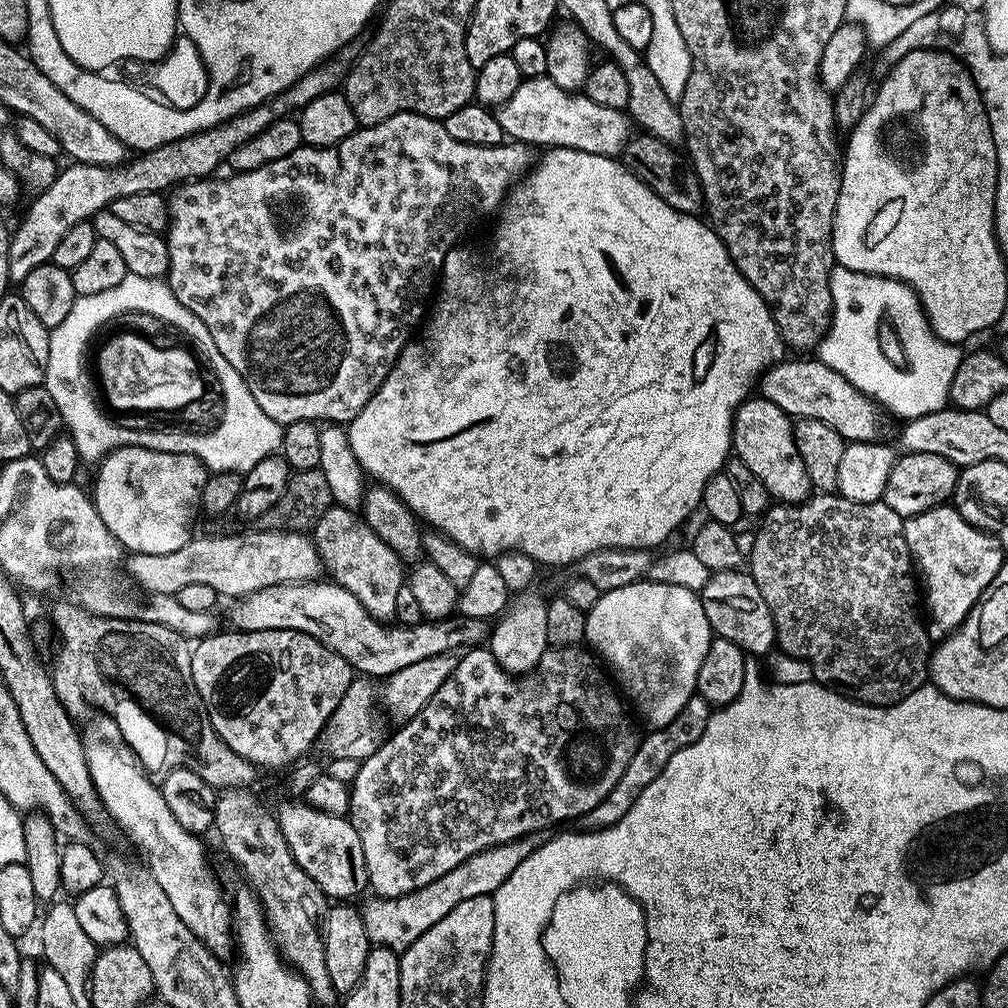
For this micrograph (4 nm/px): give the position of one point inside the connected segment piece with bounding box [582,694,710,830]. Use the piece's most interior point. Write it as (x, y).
(653, 752)

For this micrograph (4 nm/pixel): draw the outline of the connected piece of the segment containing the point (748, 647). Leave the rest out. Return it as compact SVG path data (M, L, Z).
M747 571L711 573L698 595L702 610L706 610L706 622L710 622L713 633L719 639L734 642L734 646L741 648L749 657L767 657L777 647L776 627L770 606L766 606L762 590L758 590L754 578Z

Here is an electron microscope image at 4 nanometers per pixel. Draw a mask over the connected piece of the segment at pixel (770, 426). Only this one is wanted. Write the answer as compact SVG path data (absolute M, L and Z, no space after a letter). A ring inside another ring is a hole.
M755 398L737 403L736 411L730 420L730 444L735 459L750 466L754 478L766 486L769 497L781 504L801 504L813 491L806 466L796 449L796 440L792 436L793 417L788 416L774 402Z

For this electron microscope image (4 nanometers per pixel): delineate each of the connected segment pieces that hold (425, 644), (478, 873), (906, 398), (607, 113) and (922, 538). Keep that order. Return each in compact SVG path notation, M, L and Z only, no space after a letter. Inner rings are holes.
M309 582L307 584L279 584L258 590L249 596L242 596L231 601L232 609L228 612L228 620L233 629L241 632L257 632L258 630L298 630L318 638L330 650L337 652L350 666L368 678L387 678L398 670L411 666L414 662L423 662L426 658L434 658L434 654L446 654L457 650L467 649L469 646L480 646L490 635L490 624L487 620L478 618L449 618L435 622L421 622L407 626L385 627L381 621L373 618L341 584L335 582Z
M536 834L524 836L521 840L511 840L466 858L466 862L442 874L442 878L434 878L434 882L405 896L387 900L384 896L373 895L372 900L362 904L369 941L373 945L392 948L398 954L403 954L410 945L418 942L418 938L422 938L422 934L426 934L426 930L430 930L430 926L434 926L434 922L442 922L442 918L446 918L446 914L450 914L450 910L454 910L458 902L466 902L466 898L495 894L498 886L502 886L502 882L506 882L506 878L510 878L510 874L514 874L514 870L518 870L518 866L541 843L541 837Z
M836 266L830 274L830 294L832 325L818 345L818 358L823 364L842 374L846 382L850 382L864 396L876 401L885 413L893 412L894 415L901 416L901 421L904 422L934 414L949 403L950 382L954 382L954 374L958 374L962 359L962 352L959 352L961 349L934 335L928 326L924 308L916 299L916 291L909 284L903 284L889 276L875 276L872 273ZM888 329L900 331L900 337L908 339L906 346L898 350L895 339L886 335ZM898 352L904 358L904 364L896 364Z
M548 75L521 79L518 90L495 109L505 137L529 146L545 144L548 150L571 150L586 154L619 157L630 135L630 117L627 111L598 106L589 96L567 92Z
M955 506L931 508L917 516L907 517L904 537L926 597L928 634L933 641L939 642L952 635L964 623L972 607L979 604L992 579L1005 564L1006 556L993 533L970 526Z

